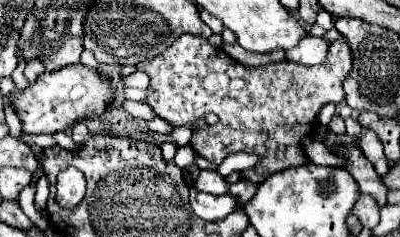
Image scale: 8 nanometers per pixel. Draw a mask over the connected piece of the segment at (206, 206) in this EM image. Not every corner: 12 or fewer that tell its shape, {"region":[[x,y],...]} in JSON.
{"region":[[192,187],[190,205],[204,221],[238,211],[238,197],[210,195]]}

